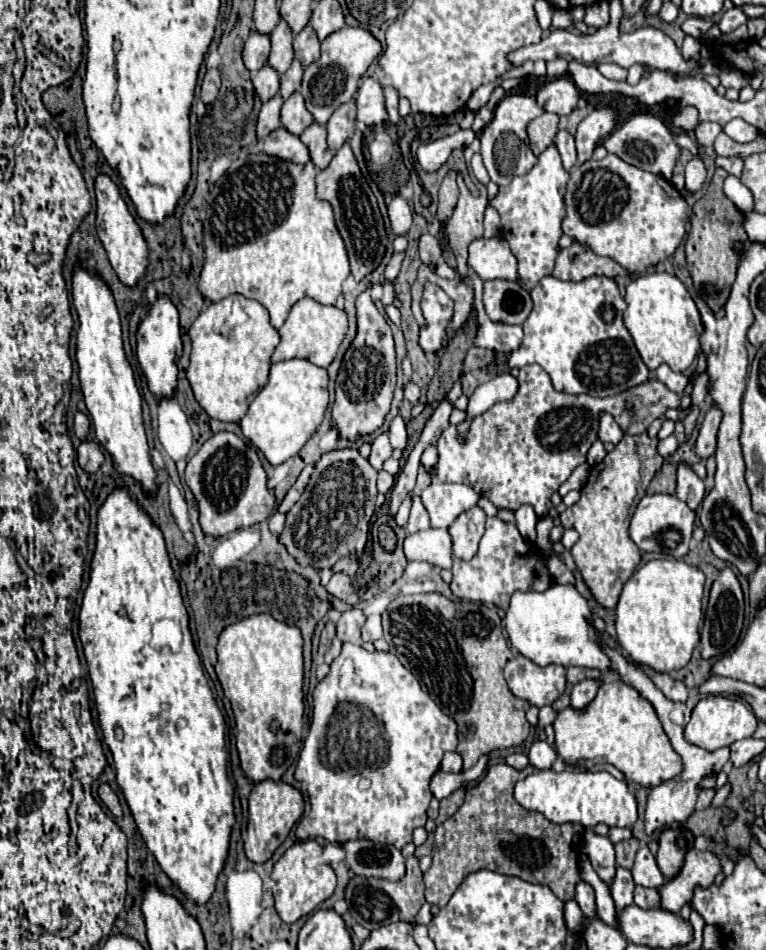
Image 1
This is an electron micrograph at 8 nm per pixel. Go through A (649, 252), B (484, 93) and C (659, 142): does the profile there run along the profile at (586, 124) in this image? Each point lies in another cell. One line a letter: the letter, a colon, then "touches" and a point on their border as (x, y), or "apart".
A: touches (583, 163)
B: apart
C: touches (608, 135)

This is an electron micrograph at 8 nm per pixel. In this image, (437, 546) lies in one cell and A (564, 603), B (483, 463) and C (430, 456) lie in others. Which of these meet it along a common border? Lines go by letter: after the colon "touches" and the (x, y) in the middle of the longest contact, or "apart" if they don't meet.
A: apart
B: apart
C: apart

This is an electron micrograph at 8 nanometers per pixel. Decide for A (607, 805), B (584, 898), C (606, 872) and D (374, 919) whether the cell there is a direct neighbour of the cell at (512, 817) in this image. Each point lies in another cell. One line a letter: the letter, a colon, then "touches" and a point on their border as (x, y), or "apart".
A: touches (539, 811)
B: touches (575, 889)
C: touches (581, 840)
D: touches (424, 887)

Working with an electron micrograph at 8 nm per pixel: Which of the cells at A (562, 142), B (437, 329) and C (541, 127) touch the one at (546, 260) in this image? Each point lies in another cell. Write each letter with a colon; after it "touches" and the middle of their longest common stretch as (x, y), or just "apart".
A: touches (560, 158)
B: apart
C: touches (545, 149)

